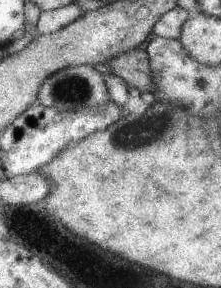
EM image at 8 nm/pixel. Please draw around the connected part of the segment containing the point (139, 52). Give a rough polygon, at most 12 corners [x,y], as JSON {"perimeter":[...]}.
{"perimeter":[[147,49],[120,53],[105,65],[130,87],[156,92]]}

